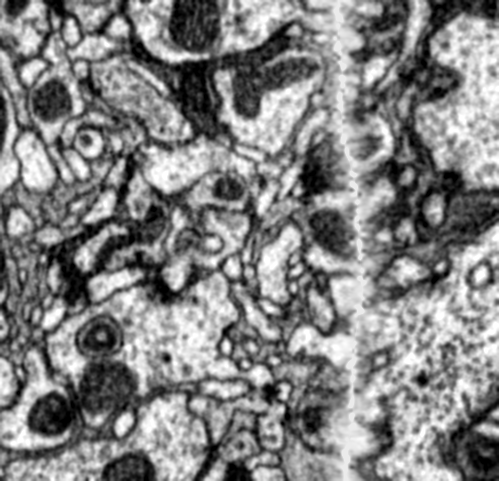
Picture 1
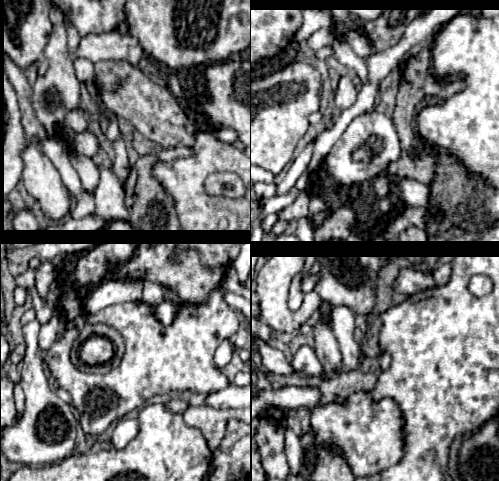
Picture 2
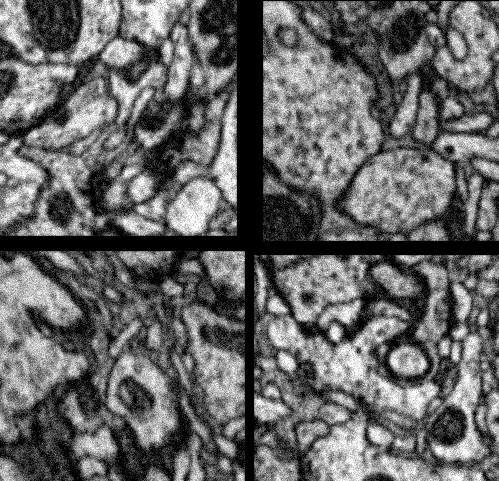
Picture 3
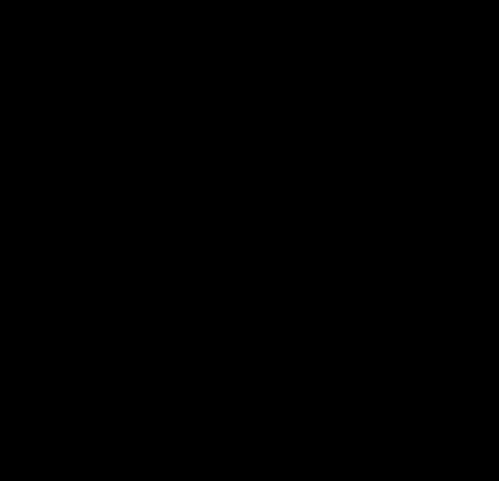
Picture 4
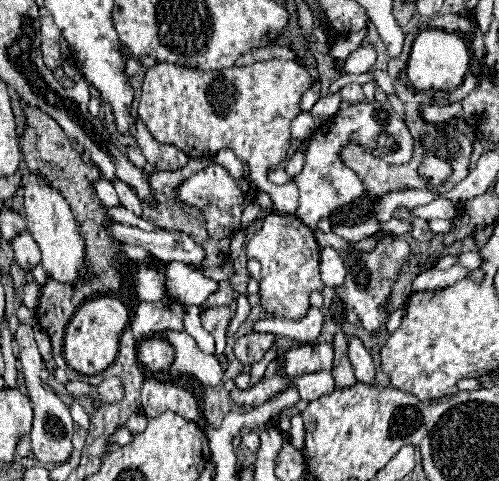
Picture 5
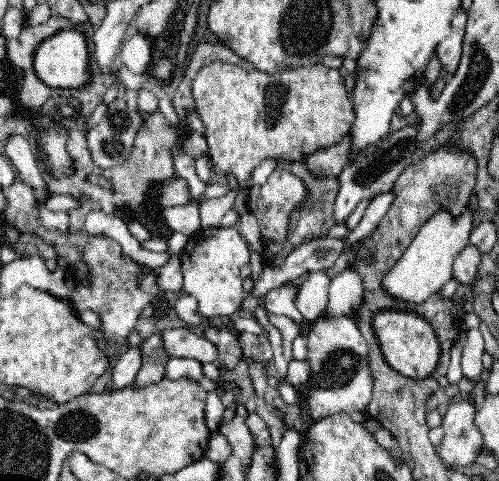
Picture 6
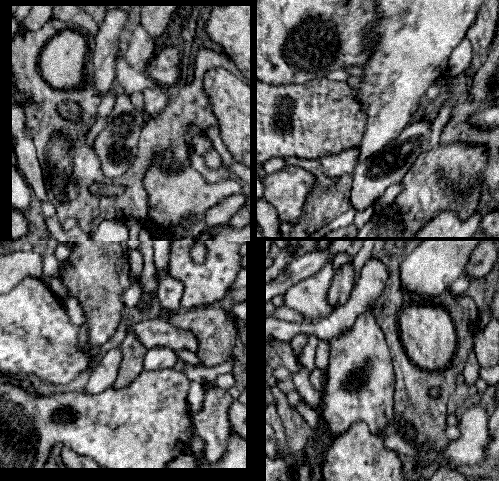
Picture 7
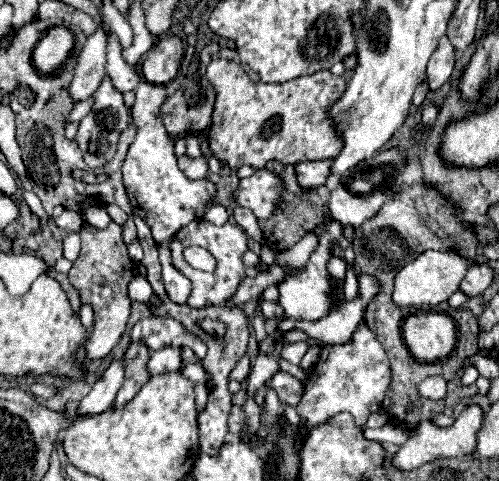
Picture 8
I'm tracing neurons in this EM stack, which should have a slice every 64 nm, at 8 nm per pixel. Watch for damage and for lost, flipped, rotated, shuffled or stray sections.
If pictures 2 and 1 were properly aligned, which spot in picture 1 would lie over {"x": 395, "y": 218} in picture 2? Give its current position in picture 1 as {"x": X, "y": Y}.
{"x": 393, "y": 218}

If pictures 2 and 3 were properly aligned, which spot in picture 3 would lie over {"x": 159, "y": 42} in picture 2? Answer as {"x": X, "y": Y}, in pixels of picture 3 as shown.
{"x": 88, "y": 42}

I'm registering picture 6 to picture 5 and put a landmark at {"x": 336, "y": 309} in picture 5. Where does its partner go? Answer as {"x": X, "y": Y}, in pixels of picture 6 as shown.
{"x": 167, "y": 305}

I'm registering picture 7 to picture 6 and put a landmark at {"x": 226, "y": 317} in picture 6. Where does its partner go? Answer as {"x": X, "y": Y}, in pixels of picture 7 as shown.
{"x": 215, "y": 303}

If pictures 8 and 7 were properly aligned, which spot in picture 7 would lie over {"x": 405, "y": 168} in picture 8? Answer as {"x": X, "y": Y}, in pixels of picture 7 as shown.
{"x": 420, "y": 147}

